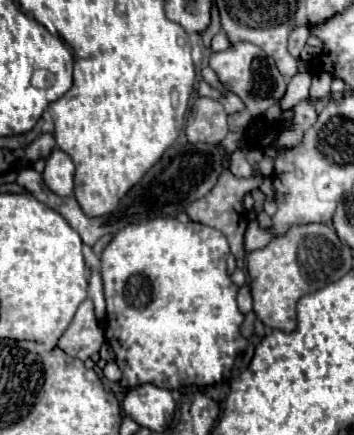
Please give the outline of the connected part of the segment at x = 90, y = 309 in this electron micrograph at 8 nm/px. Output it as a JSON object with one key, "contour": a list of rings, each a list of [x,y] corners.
{"contour":[[[84,300],[74,320],[70,322],[68,330],[62,334],[58,348],[78,360],[88,360],[94,352],[100,350],[102,342],[104,342],[104,332],[96,322],[94,304],[92,300]]]}

